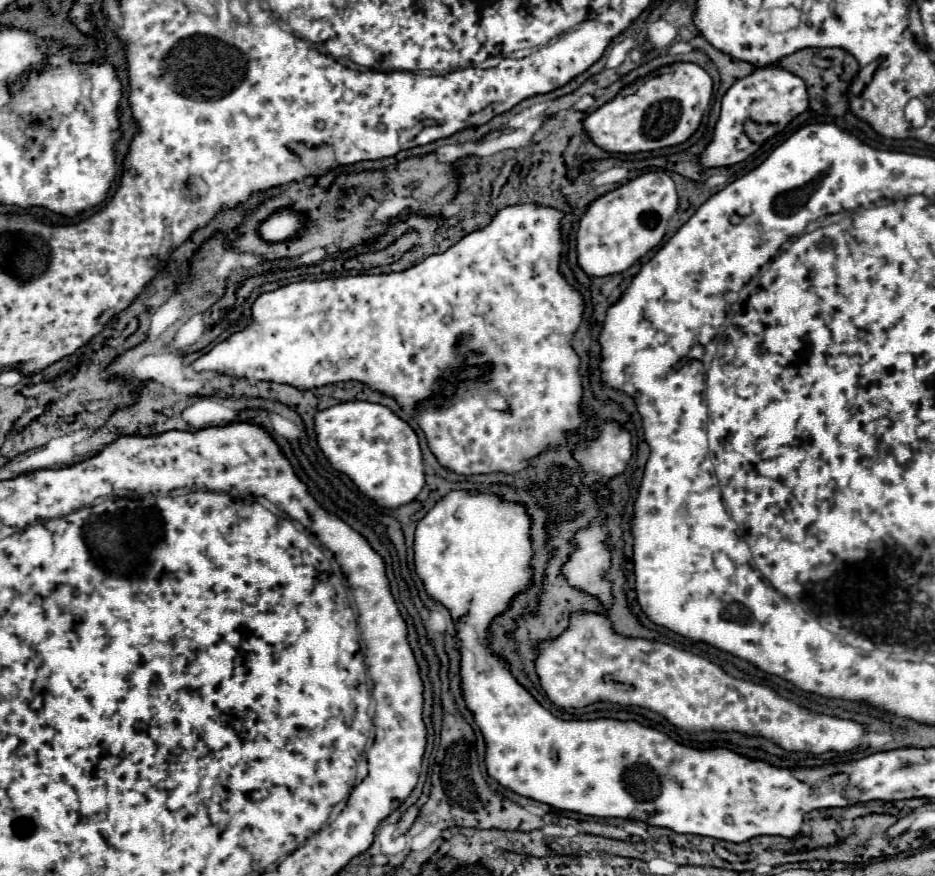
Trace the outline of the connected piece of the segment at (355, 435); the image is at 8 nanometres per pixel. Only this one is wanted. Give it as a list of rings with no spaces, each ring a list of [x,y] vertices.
[[[359,400],[321,410],[315,416],[317,442],[335,470],[345,472],[359,490],[385,508],[397,508],[417,498],[423,482],[423,456],[415,430],[391,408],[379,404],[379,418],[359,420]]]

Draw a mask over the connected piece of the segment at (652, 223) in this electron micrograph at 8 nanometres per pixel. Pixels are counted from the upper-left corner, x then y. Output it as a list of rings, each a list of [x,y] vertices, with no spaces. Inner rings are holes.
[[[645,172],[627,184],[595,198],[579,220],[577,230],[577,264],[587,276],[601,278],[617,274],[635,264],[663,236],[669,218],[677,210],[677,192],[673,180],[665,172]]]

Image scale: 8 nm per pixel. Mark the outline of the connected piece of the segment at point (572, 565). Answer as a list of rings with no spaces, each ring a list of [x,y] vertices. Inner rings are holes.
[[[601,520],[577,532],[577,550],[563,570],[571,586],[597,596],[607,606],[611,602],[611,584],[605,580],[605,572],[609,568],[609,550],[603,544],[605,534],[607,532],[601,528]]]

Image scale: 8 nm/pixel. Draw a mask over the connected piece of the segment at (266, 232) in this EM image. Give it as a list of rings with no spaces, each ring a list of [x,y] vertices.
[[[277,210],[273,214],[269,214],[257,228],[257,234],[261,236],[261,240],[271,242],[271,244],[281,244],[281,242],[289,242],[299,238],[299,232],[303,228],[303,222],[309,220],[307,214],[299,214],[299,216],[277,216]]]

